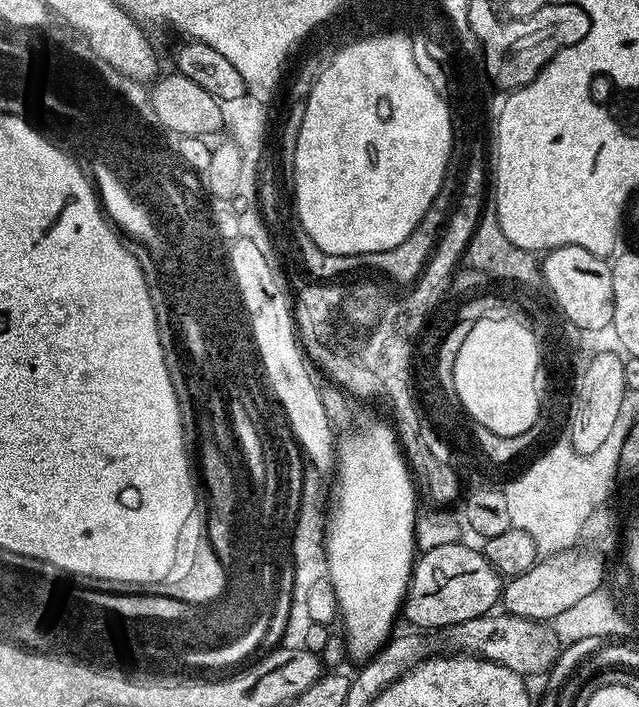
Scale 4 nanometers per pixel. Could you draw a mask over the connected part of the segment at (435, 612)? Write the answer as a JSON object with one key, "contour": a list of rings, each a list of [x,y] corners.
{"contour":[[[457,542],[450,546],[438,546],[429,552],[420,552],[412,566],[412,581],[408,583],[408,592],[404,596],[402,609],[403,619],[412,623],[416,630],[435,630],[454,626],[458,622],[466,622],[470,618],[487,616],[501,603],[502,577],[490,566],[479,547],[471,548],[465,542]]]}

